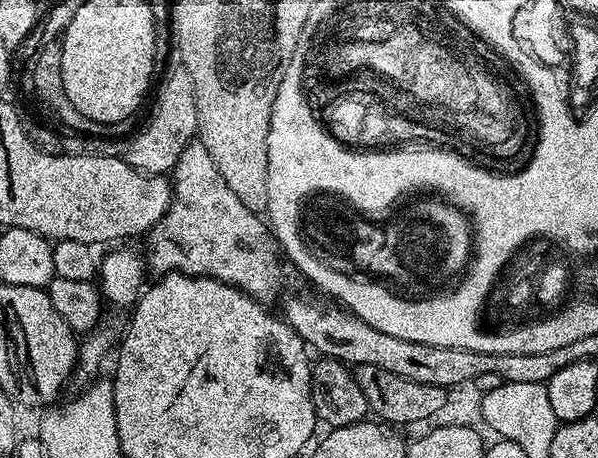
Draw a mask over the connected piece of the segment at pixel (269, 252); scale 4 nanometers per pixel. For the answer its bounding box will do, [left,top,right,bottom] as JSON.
[146,140,280,304]

